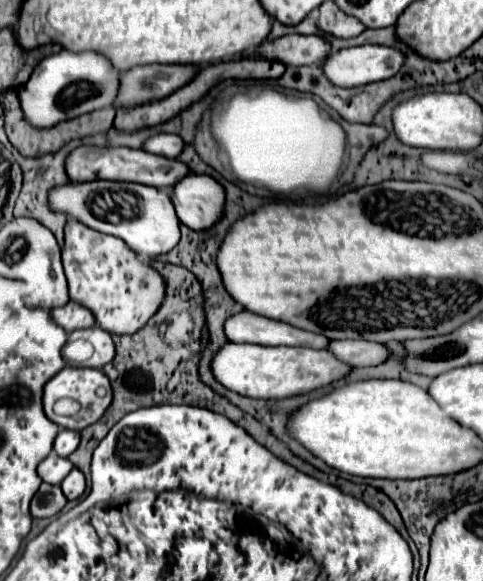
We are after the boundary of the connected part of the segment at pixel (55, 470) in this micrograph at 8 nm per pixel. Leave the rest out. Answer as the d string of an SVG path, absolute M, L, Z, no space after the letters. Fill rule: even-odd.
M50 454L40 466L38 466L38 476L46 482L46 484L60 484L70 470L74 468L74 464L68 458L62 458L58 454Z

